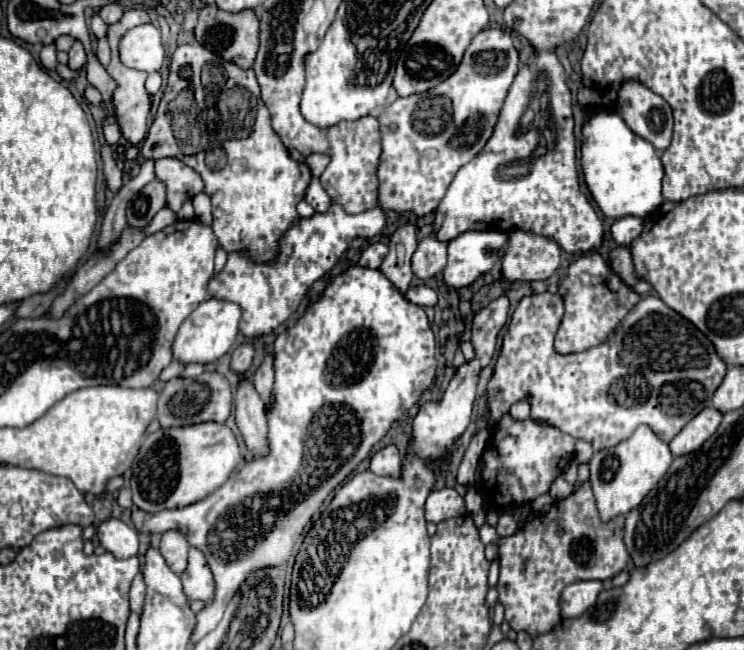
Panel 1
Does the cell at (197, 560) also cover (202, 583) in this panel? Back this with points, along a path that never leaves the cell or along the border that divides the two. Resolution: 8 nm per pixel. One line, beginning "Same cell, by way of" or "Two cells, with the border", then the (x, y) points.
Same cell, by way of (197, 572)

